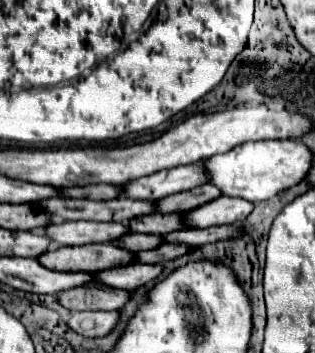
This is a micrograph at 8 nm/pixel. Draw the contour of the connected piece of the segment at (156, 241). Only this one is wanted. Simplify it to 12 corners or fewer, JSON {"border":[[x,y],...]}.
{"border":[[129,233],[119,247],[127,251],[157,249],[165,243],[161,235]]}

